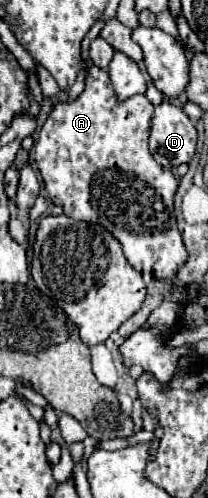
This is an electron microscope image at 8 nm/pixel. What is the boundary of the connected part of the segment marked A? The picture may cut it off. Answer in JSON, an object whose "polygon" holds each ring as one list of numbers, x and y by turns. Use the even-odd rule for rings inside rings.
{"polygon":[[93,65,85,79,83,93,73,101,57,101,45,125,39,131,35,145,35,163,41,171,45,191,55,205,61,205,65,215,77,221,91,221,103,225,123,247,125,259,145,277,159,281,173,281,177,271,187,263,187,249,175,225,173,197,177,179,169,169,163,169,149,153,147,137,151,125,153,105,145,95,117,101,109,73]]}

